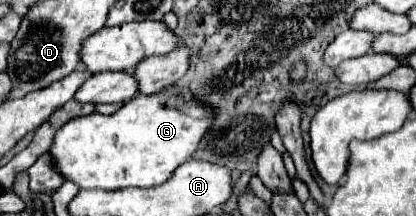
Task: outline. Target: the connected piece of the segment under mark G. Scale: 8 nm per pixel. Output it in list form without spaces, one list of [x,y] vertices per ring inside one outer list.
[[[169,86],[155,94],[137,94],[129,104],[123,104],[115,114],[103,116],[99,112],[93,112],[89,116],[73,118],[63,128],[57,130],[51,156],[57,166],[57,170],[65,176],[65,180],[73,180],[81,188],[101,188],[101,190],[119,190],[127,186],[157,186],[165,184],[173,172],[193,156],[197,150],[197,144],[205,138],[205,132],[209,132],[209,124],[213,122],[215,108],[201,104],[189,88]]]

